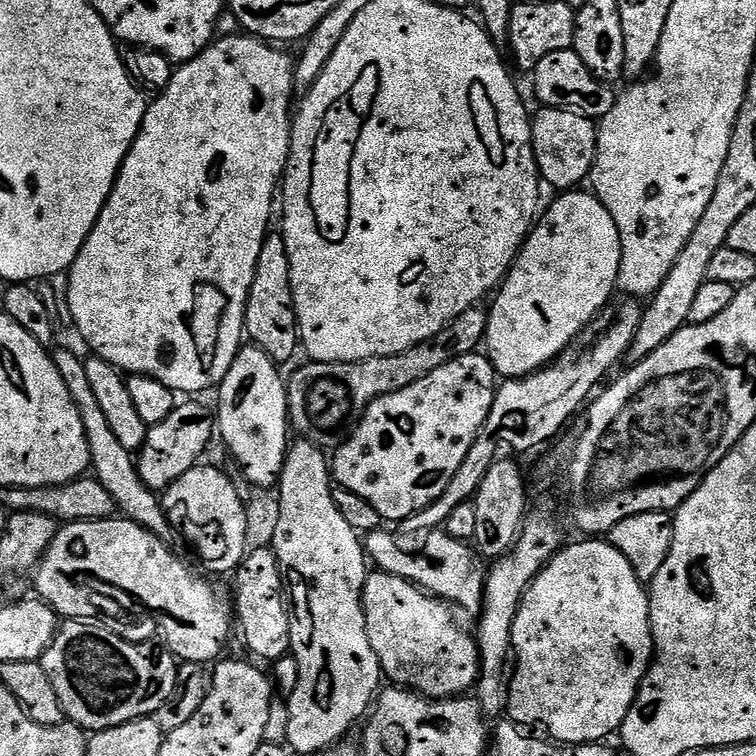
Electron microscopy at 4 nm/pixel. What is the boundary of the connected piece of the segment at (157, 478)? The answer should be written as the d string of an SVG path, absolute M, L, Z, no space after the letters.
M184 402L177 403L176 409L172 411L170 414L170 418L166 418L166 422L158 422L157 424L151 425L148 429L148 440L145 442L144 447L140 449L138 453L138 467L140 470L140 477L146 482L146 486L153 490L166 490L169 486L171 486L174 481L178 478L182 478L182 474L186 474L190 471L191 468L197 467L201 463L200 460L204 456L204 451L208 448L208 443L211 442L212 436L214 440L214 433L217 431L218 424L217 421L214 419L213 413L212 416L210 413L207 412L206 409L203 408L200 404L184 404Z

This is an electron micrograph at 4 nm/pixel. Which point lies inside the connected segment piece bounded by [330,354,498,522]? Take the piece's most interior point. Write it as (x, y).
(402, 457)

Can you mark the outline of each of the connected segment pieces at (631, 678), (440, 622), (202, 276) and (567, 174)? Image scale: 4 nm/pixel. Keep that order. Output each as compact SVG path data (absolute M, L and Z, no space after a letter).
M584 538L581 544L569 543L561 547L560 551L540 569L540 573L532 579L532 585L528 593L520 602L520 609L516 615L516 621L512 627L512 646L514 652L514 671L510 677L508 686L508 710L507 715L515 723L521 726L528 724L541 724L551 739L562 744L595 744L607 741L608 735L619 733L624 725L624 719L632 704L636 701L636 695L640 684L644 681L644 675L648 672L648 666L654 655L652 642L652 601L646 591L645 581L634 574L634 566L626 560L623 554L613 544L604 538Z
M379 570L373 571L369 575L368 580L364 584L364 613L366 614L366 630L370 634L370 644L374 646L374 650L378 654L380 659L380 671L385 677L388 676L393 685L403 686L411 691L419 692L421 696L429 697L433 700L446 700L449 698L460 698L465 695L464 692L467 688L475 689L477 687L480 678L480 646L479 643L474 639L468 632L464 632L462 625L456 621L453 605L449 604L448 601L440 599L439 596L431 595L424 591L423 588L417 588L416 585L411 584L406 578L398 578L394 574L389 572L381 572Z
M237 34L234 36L220 36L213 39L207 48L202 50L202 54L198 54L193 60L185 60L172 73L172 81L170 86L166 86L166 90L159 93L149 103L144 121L140 127L138 138L132 144L132 149L126 154L126 158L120 167L118 178L112 187L110 198L106 202L106 206L102 210L102 214L98 214L98 222L90 230L90 234L86 238L86 242L82 246L82 250L78 254L78 258L68 269L66 279L68 279L68 312L72 315L72 320L76 323L76 328L80 331L80 336L86 343L92 347L91 351L95 355L100 356L106 362L110 362L114 367L120 369L125 374L135 374L138 376L153 376L158 382L162 382L172 392L183 394L183 392L204 392L207 388L215 389L226 378L226 374L230 370L230 366L234 362L234 358L240 353L240 349L246 340L244 330L244 315L246 314L246 302L250 294L250 286L254 282L254 274L258 266L258 254L262 254L262 246L264 239L270 235L268 223L272 220L272 203L277 203L278 189L281 187L284 174L288 171L288 161L292 155L292 126L294 123L294 100L292 104L292 92L294 93L294 63L284 52L279 52L279 47L273 46L271 43L265 42L258 36L251 34Z
M541 107L540 113L532 116L532 149L536 155L536 164L545 185L553 184L556 190L572 190L589 179L592 167L596 165L596 129L597 125L589 117L579 116L566 110Z

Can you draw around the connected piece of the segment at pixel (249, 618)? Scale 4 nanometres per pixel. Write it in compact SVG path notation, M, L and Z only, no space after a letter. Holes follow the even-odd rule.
M268 546L254 548L245 555L240 567L234 572L238 628L239 631L240 628L244 631L244 638L256 655L261 656L264 660L269 660L269 662L275 662L291 653L294 620L285 600L286 581L280 570L280 562L276 553ZM238 603L240 603L240 608Z

